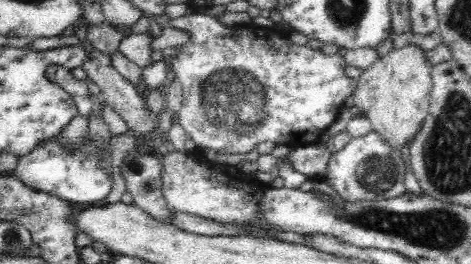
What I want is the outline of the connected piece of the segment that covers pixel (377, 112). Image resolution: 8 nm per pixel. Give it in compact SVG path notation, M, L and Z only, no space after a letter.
M413 45L392 49L360 74L354 89L353 102L371 122L371 130L398 151L404 146L409 148L429 113L431 68L424 52Z

